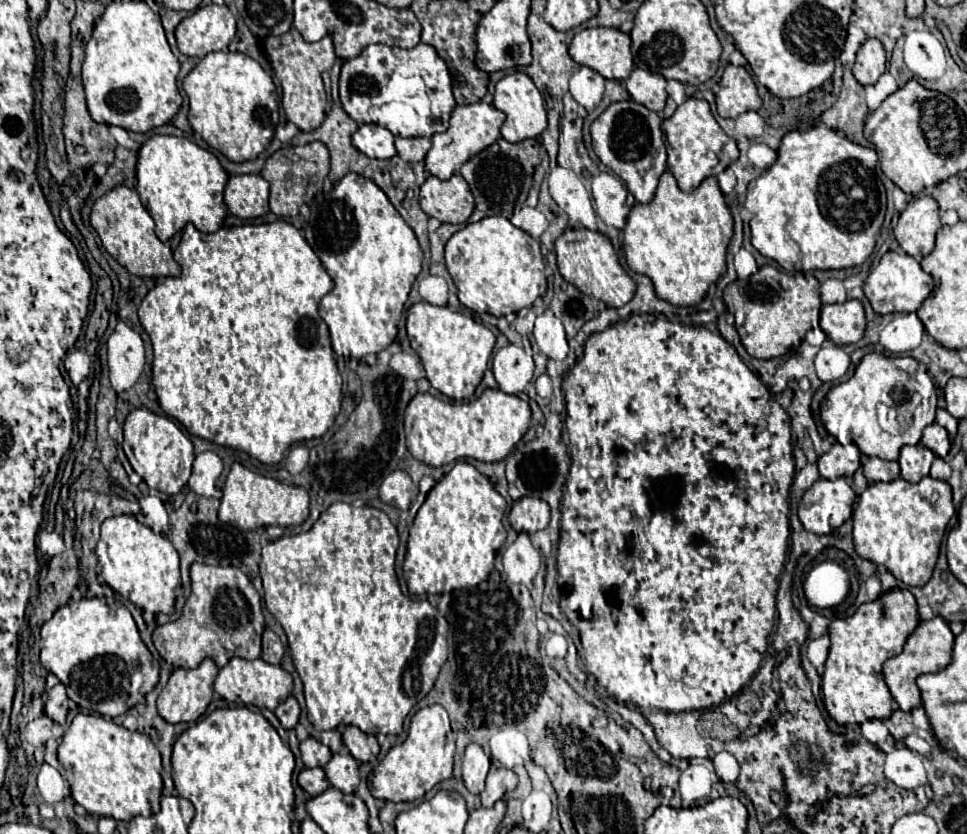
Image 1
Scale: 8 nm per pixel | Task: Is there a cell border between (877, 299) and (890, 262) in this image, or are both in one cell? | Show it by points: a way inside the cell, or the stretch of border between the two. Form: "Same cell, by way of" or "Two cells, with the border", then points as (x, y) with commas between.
Same cell, by way of (874, 280)

